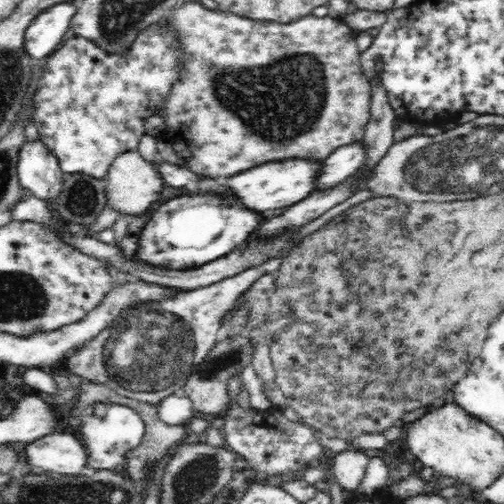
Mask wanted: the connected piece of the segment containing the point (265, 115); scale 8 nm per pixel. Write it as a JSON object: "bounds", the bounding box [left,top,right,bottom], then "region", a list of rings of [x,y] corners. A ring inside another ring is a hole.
{"bounds":[157,1,372,179],"region":[[[200,1],[186,2],[170,10],[164,19],[164,27],[174,31],[180,41],[184,66],[157,115],[164,117],[162,136],[172,143],[190,171],[218,179],[290,159],[323,162],[338,148],[353,145],[364,137],[370,120],[372,84],[361,69],[356,33],[342,19],[310,14],[289,23],[259,21],[204,8]],[[226,112],[232,114],[230,124],[214,122],[214,118],[222,120],[222,114],[228,118]]]}

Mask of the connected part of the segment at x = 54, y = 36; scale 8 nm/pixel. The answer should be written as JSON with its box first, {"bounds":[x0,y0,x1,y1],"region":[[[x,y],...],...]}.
{"bounds":[23,2,77,63],"region":[[[61,2],[42,11],[26,27],[23,48],[36,63],[43,62],[58,48],[77,7],[74,2]]]}

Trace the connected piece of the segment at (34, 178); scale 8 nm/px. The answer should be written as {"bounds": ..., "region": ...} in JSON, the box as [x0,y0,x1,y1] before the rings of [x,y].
{"bounds":[17,140,64,201],"region":[[[41,140],[22,146],[17,174],[22,188],[35,198],[56,201],[62,192],[64,173]]]}

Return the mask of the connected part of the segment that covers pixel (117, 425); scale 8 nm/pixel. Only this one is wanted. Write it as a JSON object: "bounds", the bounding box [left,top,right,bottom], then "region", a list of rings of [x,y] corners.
{"bounds":[70,402,145,476],"region":[[[97,402],[83,410],[80,427],[70,431],[81,434],[84,439],[86,450],[88,450],[87,472],[108,469],[118,473],[122,471],[122,474],[127,476],[125,472],[127,452],[140,444],[145,430],[145,422],[133,408],[121,404]]]}

